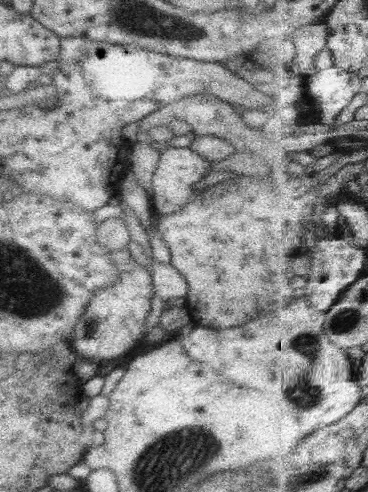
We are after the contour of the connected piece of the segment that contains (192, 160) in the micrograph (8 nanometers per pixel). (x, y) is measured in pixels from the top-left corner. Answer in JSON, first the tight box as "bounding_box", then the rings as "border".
{"bounding_box":[149,147,210,215],"border":[[[169,147],[159,151],[158,163],[151,177],[149,190],[151,207],[161,215],[177,213],[201,193],[194,184],[209,173],[208,169],[210,169],[210,162],[187,147]]]}

